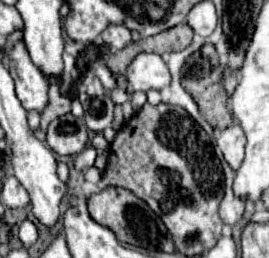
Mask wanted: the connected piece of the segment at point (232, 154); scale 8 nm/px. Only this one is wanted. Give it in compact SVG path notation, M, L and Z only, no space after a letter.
M238 124L228 126L218 134L218 146L226 158L226 162L238 170L242 160L244 160L244 146L246 146L246 136Z

